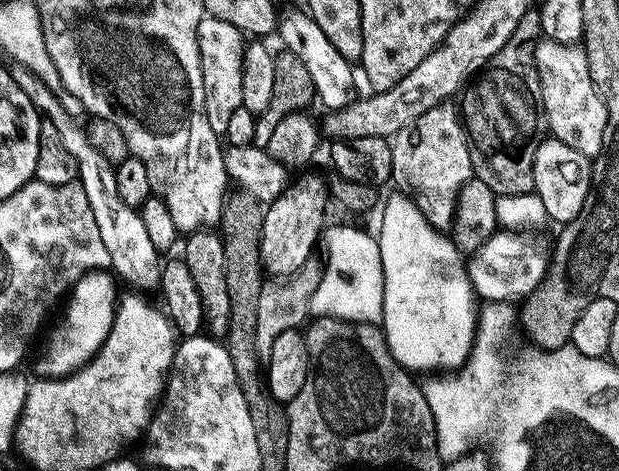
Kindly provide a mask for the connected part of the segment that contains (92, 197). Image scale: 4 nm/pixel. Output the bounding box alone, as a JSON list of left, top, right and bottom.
[72,141,162,282]

